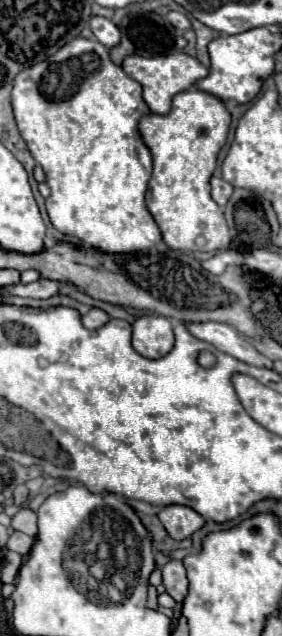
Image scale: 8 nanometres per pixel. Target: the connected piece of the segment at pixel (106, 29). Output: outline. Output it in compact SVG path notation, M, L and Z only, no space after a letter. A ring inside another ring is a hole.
M90 17L90 29L92 29L94 37L106 47L114 47L120 43L118 27L106 17Z

